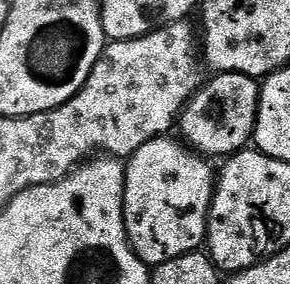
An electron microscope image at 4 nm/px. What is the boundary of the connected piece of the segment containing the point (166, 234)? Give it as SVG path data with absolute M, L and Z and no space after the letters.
M164 136L149 140L137 152L126 159L124 176L124 220L127 238L136 256L148 268L154 268L165 260L196 253L204 245L207 236L207 217L215 195L216 171L204 155L195 153L190 146L174 137Z

